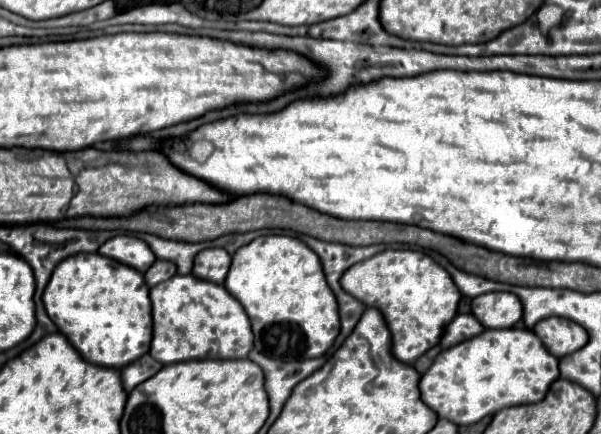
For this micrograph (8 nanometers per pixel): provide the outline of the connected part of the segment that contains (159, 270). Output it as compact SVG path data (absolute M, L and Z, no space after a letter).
M157 259L157 261L151 265L151 269L147 269L147 273L145 273L145 281L147 281L147 285L149 285L149 287L155 287L157 283L171 279L175 273L177 273L175 263Z

